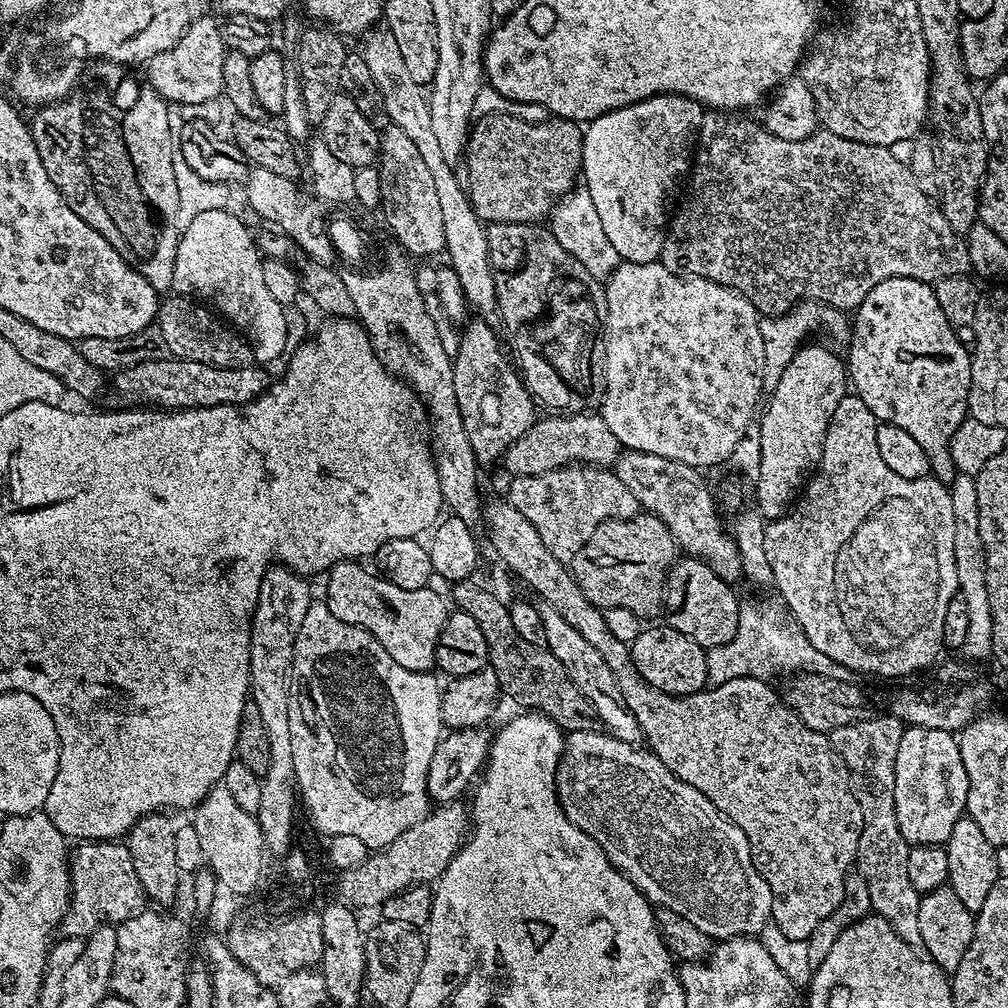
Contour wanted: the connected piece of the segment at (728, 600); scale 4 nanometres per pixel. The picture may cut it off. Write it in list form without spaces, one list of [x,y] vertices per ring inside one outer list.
[[[680,558],[664,582],[663,611],[668,611],[667,627],[686,634],[705,650],[728,643],[738,629],[740,600],[733,585],[724,580],[699,558]]]

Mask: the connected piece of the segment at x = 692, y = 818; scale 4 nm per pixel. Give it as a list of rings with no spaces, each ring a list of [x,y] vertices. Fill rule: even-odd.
[[[604,730],[567,733],[564,738],[564,753],[560,755],[560,764],[556,767],[556,797],[560,800],[560,809],[564,811],[566,818],[570,818],[570,822],[574,822],[574,826],[578,826],[578,830],[582,830],[582,834],[590,834],[590,838],[594,838],[594,842],[602,846],[606,858],[610,858],[616,869],[626,878],[630,878],[630,882],[634,882],[638,891],[656,908],[669,908],[674,910],[674,914],[682,914],[686,922],[694,922],[694,926],[702,930],[702,934],[712,937],[716,942],[730,940],[733,936],[755,937],[763,930],[764,924],[771,921],[772,891],[752,863],[752,847],[748,845],[746,834],[742,834],[742,830],[733,820],[723,816],[714,806],[714,802],[694,790],[694,786],[679,780],[651,750],[639,752],[638,749],[640,748],[635,743],[620,741]]]

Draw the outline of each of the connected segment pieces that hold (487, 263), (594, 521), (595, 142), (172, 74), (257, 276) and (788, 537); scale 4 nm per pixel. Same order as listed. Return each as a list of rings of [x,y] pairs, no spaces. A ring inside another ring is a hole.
[[[376,28],[365,35],[362,53],[382,98],[383,115],[388,116],[388,124],[401,128],[418,146],[418,154],[422,154],[422,162],[426,162],[426,170],[430,170],[430,178],[434,178],[434,190],[438,194],[438,206],[442,206],[442,230],[444,231],[444,252],[448,256],[447,263],[458,274],[462,282],[464,299],[469,305],[477,308],[483,319],[492,322],[497,319],[496,310],[496,277],[492,268],[492,256],[488,253],[490,241],[485,225],[476,217],[472,203],[468,200],[465,185],[456,177],[456,168],[442,158],[442,149],[434,138],[434,130],[430,130],[430,106],[425,89],[414,82],[408,73],[406,61],[398,51],[398,42],[394,42],[394,34],[384,28]]]
[[[569,466],[546,474],[512,476],[509,479],[508,503],[538,530],[538,538],[554,558],[570,562],[590,542],[590,534],[607,520],[629,520],[641,511],[638,498],[617,478],[615,471],[604,466]]]
[[[651,96],[637,104],[597,116],[583,129],[582,184],[588,188],[603,229],[621,261],[629,264],[654,264],[659,261],[668,233],[664,219],[672,187],[675,187],[677,176],[687,164],[692,132],[700,129],[705,111],[705,105],[685,96]]]
[[[205,14],[199,20],[188,25],[182,37],[176,45],[162,54],[154,54],[146,65],[147,83],[152,85],[163,100],[169,105],[206,104],[208,100],[216,100],[223,93],[224,83],[222,72],[224,70],[224,57],[226,49],[224,39],[220,33],[221,25],[211,14]]]
[[[206,210],[206,214],[198,214],[190,226],[181,231],[180,241],[178,242],[178,254],[174,258],[174,282],[172,288],[177,293],[183,294],[189,298],[195,298],[205,305],[211,306],[233,329],[239,330],[246,337],[249,344],[252,345],[252,355],[261,365],[268,366],[271,360],[276,360],[280,355],[283,357],[289,351],[286,346],[286,314],[285,305],[279,304],[270,294],[269,288],[265,285],[262,278],[264,260],[262,259],[261,249],[258,244],[252,241],[252,236],[248,233],[248,228],[232,213],[232,210]]]
[[[845,394],[842,402],[838,402],[826,430],[824,453],[814,475],[805,483],[792,509],[764,525],[766,557],[773,571],[774,588],[780,591],[785,606],[800,623],[799,631],[810,641],[813,648],[820,650],[834,662],[848,667],[853,674],[869,672],[872,676],[908,676],[919,668],[928,668],[932,663],[935,665],[936,655],[944,648],[942,621],[946,618],[946,606],[950,606],[950,598],[958,595],[958,570],[954,554],[954,502],[949,485],[942,481],[931,475],[917,480],[898,478],[898,474],[894,474],[894,470],[890,470],[890,466],[882,462],[882,454],[878,454],[876,445],[877,423],[876,416],[859,396]]]

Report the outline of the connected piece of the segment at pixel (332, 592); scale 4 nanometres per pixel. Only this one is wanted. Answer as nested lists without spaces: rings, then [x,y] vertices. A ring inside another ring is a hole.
[[[341,560],[340,563],[329,568],[326,573],[328,585],[324,588],[323,599],[326,601],[330,614],[347,624],[353,624],[367,630],[393,658],[398,665],[415,672],[431,671],[436,662],[436,646],[440,638],[442,626],[448,613],[447,601],[434,591],[433,587],[418,590],[403,590],[384,579],[375,571],[364,569],[360,562]]]

